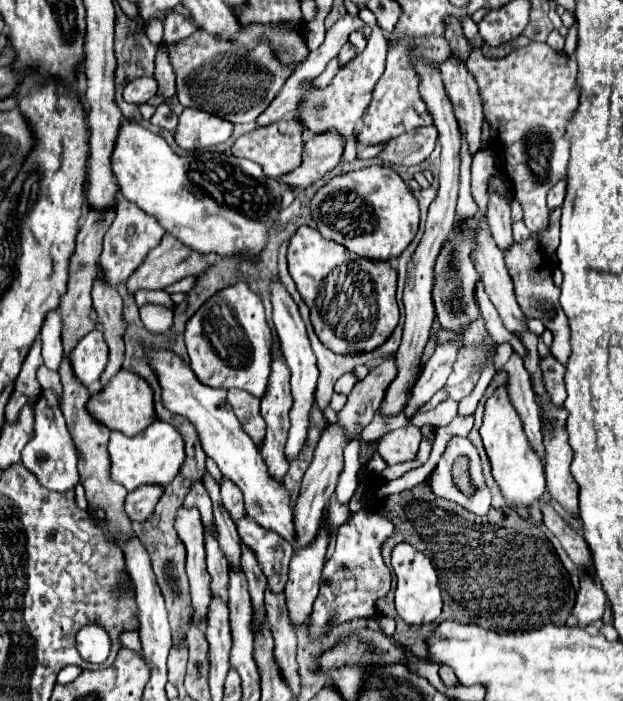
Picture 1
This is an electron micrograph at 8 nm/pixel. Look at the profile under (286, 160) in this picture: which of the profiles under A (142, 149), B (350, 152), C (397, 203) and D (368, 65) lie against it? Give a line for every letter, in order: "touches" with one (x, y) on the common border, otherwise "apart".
A: touches (256, 163)
B: apart
C: apart
D: touches (301, 122)

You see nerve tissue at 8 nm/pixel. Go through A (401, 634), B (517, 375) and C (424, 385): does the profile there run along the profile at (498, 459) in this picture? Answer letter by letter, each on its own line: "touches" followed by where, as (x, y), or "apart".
A: touches (516, 510)
B: touches (522, 425)
C: apart

